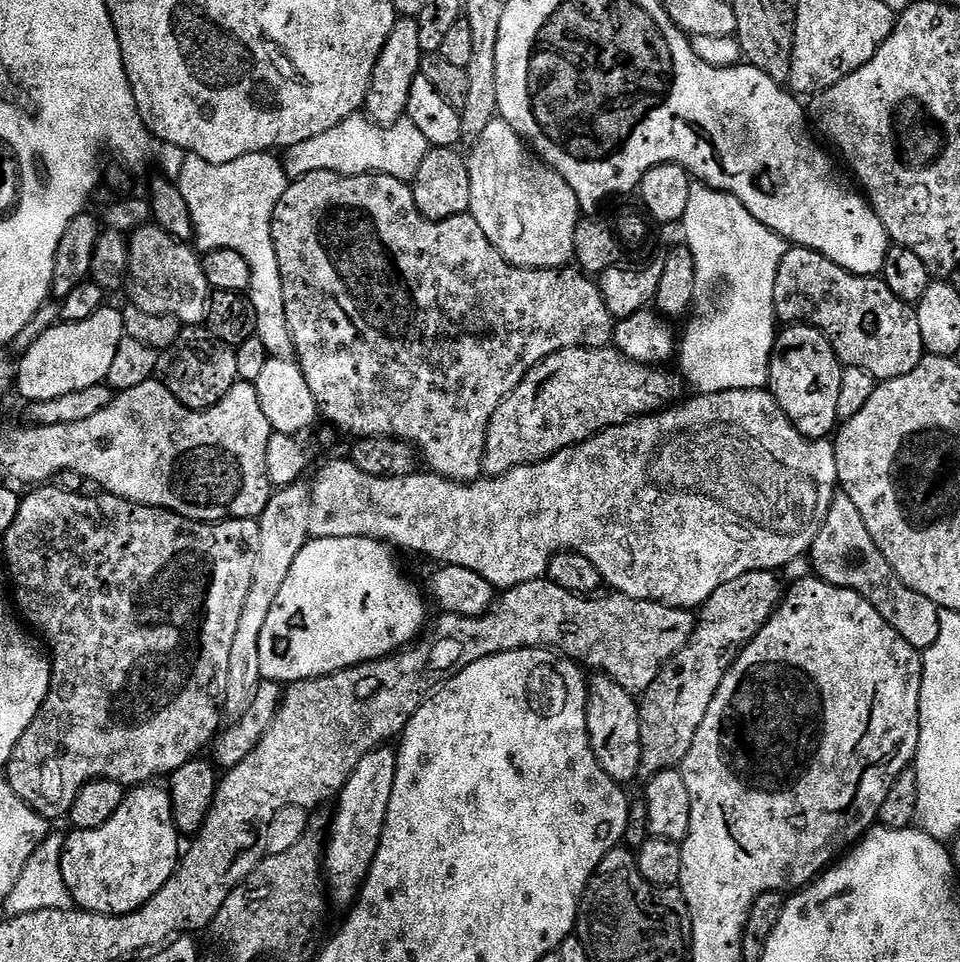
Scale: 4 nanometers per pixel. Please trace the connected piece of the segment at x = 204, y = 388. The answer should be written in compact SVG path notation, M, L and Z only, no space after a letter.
M204 326L181 327L174 346L163 349L156 361L156 371L160 383L165 384L178 398L180 404L193 410L213 408L216 403L238 383L236 376L240 364L236 361L237 349L224 344Z

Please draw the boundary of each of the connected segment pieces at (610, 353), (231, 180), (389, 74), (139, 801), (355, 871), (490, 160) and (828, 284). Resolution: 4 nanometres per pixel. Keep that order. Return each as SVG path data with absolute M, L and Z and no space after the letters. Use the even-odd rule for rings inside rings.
M612 346L559 348L545 356L494 410L486 434L483 475L501 476L511 468L547 460L555 452L580 444L605 428L683 401L684 377L664 370L639 364Z
M255 152L225 164L211 164L191 154L183 159L178 183L182 198L186 198L186 206L190 206L195 247L201 253L219 248L234 250L246 258L252 277L259 277L260 264L267 260L269 263L274 256L274 206L278 206L278 198L282 198L290 183L281 157L272 152Z
M424 2L415 11L415 17L397 19L394 30L388 36L380 57L376 60L364 110L368 118L378 125L394 125L407 113L410 87L413 85L414 78L420 73L421 58L424 55L420 48L420 28L417 16L428 4L429 2Z
M149 782L136 786L125 795L122 806L102 826L94 830L72 830L64 836L62 850L62 878L72 895L73 905L85 912L100 912L103 916L125 916L137 912L176 872L182 859L182 833L176 829L176 819L172 817L172 798L167 791L155 788Z
M388 746L375 748L367 752L352 771L352 776L340 792L336 807L336 816L327 835L323 854L323 875L326 888L340 904L351 905L359 897L364 879L376 857L380 839L384 833L386 814L390 806L390 794L394 790L397 753Z
M495 118L486 127L467 157L470 174L470 206L468 212L482 226L482 234L490 238L494 250L516 268L562 268L573 263L576 254L576 225L582 219L580 203L574 190L506 121Z
M789 247L780 259L778 278L774 282L774 306L781 321L809 322L813 328L823 332L834 346L841 365L849 369L852 367L852 370L859 370L861 373L869 372L876 376L877 381L910 374L910 370L914 370L914 366L918 366L926 355L922 330L918 330L918 318L913 305L899 300L883 279L876 276L855 276L842 266L830 262L830 258L826 258L821 252L809 248Z

